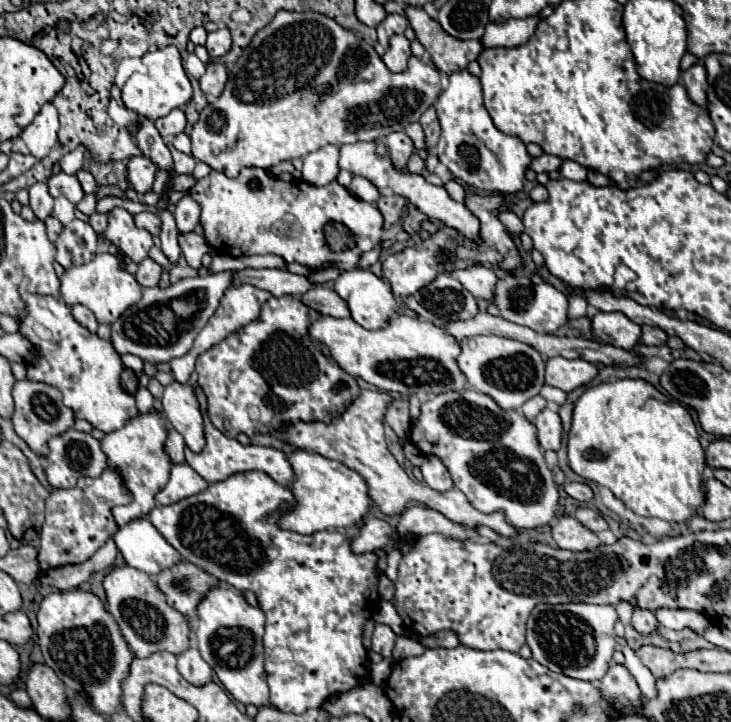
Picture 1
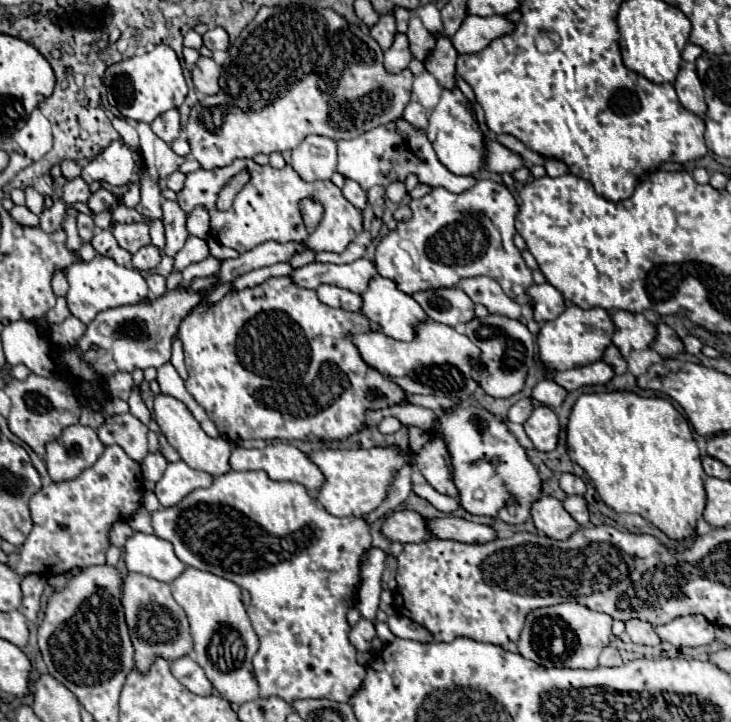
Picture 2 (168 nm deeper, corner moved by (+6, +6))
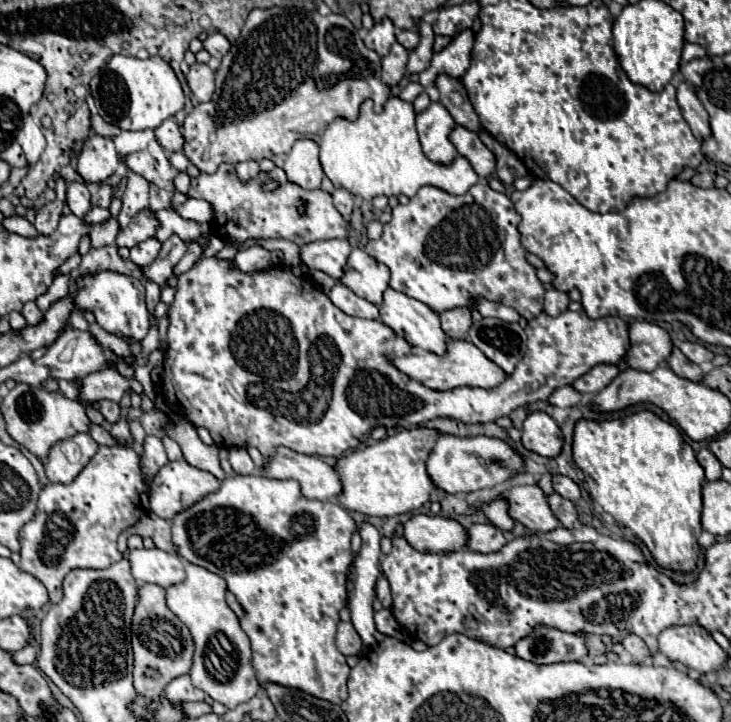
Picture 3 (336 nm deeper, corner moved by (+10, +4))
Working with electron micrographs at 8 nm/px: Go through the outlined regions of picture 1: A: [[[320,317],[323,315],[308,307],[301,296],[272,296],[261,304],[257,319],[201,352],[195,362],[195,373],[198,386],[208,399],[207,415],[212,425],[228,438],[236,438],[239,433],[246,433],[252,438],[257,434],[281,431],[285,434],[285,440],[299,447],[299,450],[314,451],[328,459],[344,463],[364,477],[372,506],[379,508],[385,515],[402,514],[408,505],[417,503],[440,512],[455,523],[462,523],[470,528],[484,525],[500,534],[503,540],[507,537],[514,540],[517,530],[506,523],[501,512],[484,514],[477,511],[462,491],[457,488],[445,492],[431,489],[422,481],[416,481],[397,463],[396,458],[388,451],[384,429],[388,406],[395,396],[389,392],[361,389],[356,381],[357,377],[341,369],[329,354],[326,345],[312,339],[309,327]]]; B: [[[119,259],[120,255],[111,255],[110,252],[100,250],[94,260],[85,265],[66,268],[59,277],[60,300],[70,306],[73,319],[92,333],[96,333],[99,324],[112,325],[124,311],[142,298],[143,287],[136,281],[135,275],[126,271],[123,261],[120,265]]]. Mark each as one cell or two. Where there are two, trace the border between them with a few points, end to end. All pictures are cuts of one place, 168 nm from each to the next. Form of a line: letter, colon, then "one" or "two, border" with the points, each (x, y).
A: two, border (361, 389), (345, 410), (328, 423), (298, 421), (285, 424), (280, 430)
B: two, border (70, 306), (77, 303), (85, 306), (99, 323)

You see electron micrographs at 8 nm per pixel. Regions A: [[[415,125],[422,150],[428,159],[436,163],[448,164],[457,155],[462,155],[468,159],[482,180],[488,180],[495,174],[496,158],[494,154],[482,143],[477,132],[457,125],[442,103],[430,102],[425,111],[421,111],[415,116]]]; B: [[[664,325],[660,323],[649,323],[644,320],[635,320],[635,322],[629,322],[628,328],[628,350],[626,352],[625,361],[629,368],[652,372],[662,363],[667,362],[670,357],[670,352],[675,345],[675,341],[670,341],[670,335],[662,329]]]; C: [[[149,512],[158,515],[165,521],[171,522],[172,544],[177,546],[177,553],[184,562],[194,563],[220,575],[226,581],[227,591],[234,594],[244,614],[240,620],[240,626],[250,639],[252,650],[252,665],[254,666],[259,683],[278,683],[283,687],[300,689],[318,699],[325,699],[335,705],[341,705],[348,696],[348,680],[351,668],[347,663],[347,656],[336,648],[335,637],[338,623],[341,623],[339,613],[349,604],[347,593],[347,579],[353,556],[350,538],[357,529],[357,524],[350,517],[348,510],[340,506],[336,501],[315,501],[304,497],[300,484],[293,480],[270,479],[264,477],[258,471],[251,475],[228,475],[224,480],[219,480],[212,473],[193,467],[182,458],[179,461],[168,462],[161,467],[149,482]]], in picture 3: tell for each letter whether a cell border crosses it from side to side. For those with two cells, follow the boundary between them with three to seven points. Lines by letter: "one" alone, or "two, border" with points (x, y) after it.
A: two, border (456, 124), (449, 132), (448, 138), (459, 154)
B: one
C: two, border (221, 480), (214, 492), (179, 512), (171, 521)

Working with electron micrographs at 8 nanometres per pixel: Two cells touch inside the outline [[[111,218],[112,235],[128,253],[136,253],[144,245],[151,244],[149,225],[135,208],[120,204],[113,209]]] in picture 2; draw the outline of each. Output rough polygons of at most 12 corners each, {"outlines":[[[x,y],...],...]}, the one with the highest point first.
{"outlines":[[[118,205],[112,223],[144,223],[135,208]],[[112,223],[118,245],[130,254],[151,244],[148,224]]]}

